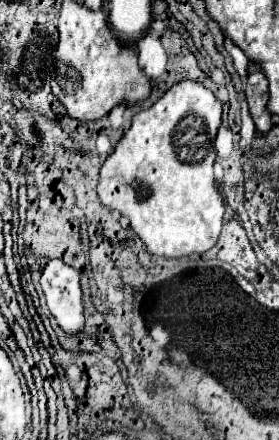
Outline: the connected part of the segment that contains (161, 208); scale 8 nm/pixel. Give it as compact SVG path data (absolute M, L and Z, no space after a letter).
M182 80L164 92L156 104L134 116L132 126L124 132L114 152L104 160L96 188L98 198L106 208L128 218L130 230L146 244L150 254L162 258L182 258L188 254L204 254L218 242L224 202L220 192L214 188L212 164L216 158L214 138L220 128L220 118L222 104L216 96L200 82Z

